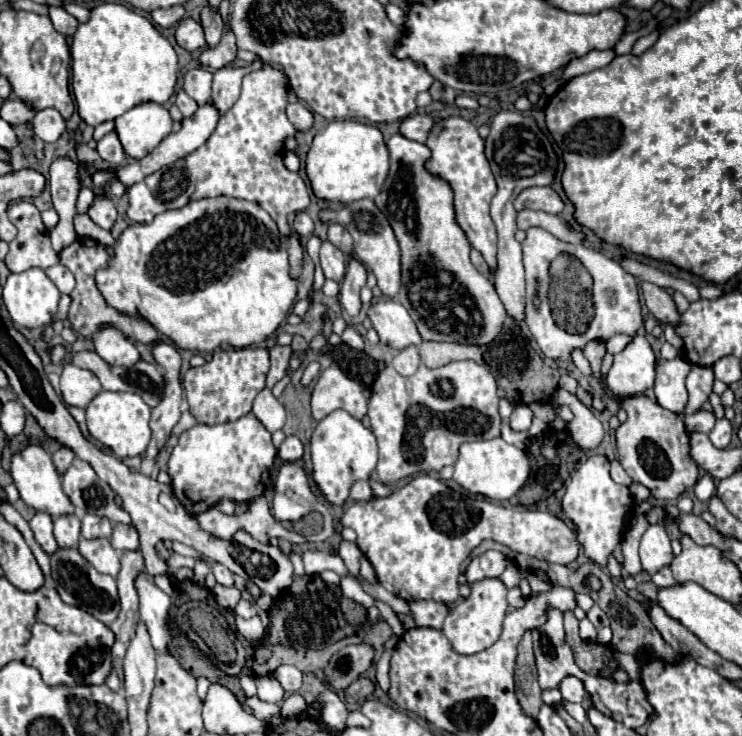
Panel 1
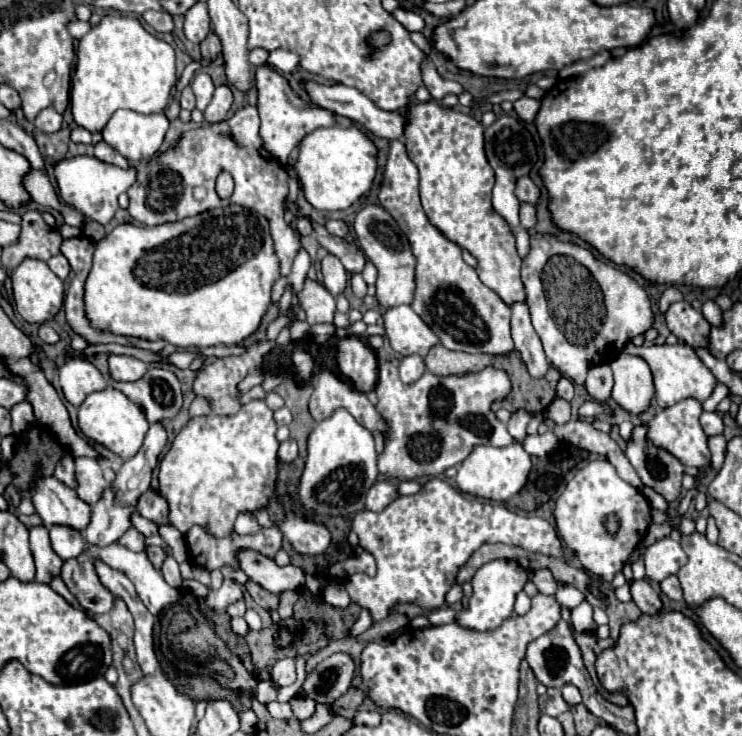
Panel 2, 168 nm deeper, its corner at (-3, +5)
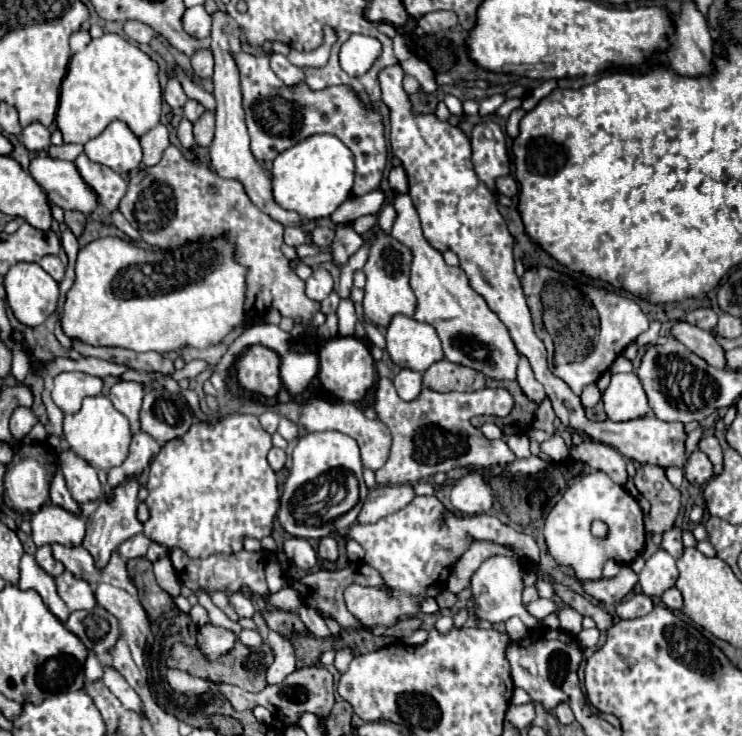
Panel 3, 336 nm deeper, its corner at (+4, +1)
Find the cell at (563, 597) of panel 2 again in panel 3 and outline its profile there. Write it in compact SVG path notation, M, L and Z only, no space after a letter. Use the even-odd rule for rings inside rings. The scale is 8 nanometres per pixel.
M540 598L540 600L536 600L536 602L528 602L528 604L524 604L524 608L526 608L532 616L536 616L538 620L544 620L548 614L552 614L552 612L556 610L556 604L554 604L552 600Z

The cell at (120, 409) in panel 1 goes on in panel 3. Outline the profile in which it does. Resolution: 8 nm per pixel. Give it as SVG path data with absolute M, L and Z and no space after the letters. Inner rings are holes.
M100 394L100 396L84 398L82 408L76 414L64 416L64 440L70 446L70 450L82 460L86 460L92 468L110 470L126 460L132 432L128 418L120 414L106 396Z

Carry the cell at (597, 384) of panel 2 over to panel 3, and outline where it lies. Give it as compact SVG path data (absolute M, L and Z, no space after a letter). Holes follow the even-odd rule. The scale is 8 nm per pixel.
M590 384L588 388L584 388L584 392L582 392L580 398L582 398L584 408L592 408L592 406L596 406L596 404L600 402L600 392L598 392L596 384Z

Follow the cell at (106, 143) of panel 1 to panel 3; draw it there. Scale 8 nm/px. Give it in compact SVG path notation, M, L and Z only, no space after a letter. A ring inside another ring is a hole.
M80 154L74 160L74 166L78 170L78 174L82 176L82 180L90 186L90 190L96 194L98 204L112 214L114 210L118 210L118 202L122 200L122 196L126 194L126 180L112 172L110 168L104 168L102 164L92 164L84 154Z

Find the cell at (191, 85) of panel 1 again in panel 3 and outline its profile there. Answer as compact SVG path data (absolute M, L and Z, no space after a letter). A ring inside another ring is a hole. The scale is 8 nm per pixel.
M188 100L184 106L184 116L194 124L200 116L204 114L204 108L200 104L196 104L196 100Z

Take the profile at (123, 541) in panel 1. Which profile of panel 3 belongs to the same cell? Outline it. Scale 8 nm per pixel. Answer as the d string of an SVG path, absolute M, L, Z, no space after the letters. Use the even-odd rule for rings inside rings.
M136 534L132 538L128 538L124 544L118 546L118 554L122 558L138 558L138 556L146 556L146 550L150 546L150 540L144 534Z

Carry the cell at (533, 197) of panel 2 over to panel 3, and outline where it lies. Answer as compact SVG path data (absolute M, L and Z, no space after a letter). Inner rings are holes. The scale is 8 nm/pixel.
M500 176L496 178L496 190L508 198L516 198L518 196L518 184L512 176Z

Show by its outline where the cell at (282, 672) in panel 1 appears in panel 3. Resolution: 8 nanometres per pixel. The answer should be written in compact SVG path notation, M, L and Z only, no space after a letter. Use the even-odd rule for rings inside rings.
M278 632L268 634L268 646L272 648L274 654L274 662L268 668L268 684L280 684L288 674L296 670L294 648L290 640Z

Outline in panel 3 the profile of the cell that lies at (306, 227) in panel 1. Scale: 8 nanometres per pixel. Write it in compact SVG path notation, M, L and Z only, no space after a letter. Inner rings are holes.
M288 226L286 232L284 232L284 242L288 246L300 246L306 242L306 234L302 228L296 228L296 226Z

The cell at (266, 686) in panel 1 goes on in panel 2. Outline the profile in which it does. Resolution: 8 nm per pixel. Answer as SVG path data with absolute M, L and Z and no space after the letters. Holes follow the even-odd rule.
M259 680L257 684L257 700L261 704L267 704L267 702L273 702L279 694L279 688L271 682L271 680Z

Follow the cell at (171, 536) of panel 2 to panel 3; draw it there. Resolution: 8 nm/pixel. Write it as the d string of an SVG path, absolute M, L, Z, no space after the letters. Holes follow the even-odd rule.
M128 478L122 486L118 486L114 490L114 498L108 502L106 498L102 498L98 510L90 516L88 528L86 528L86 536L84 536L84 548L92 554L96 568L104 570L112 552L130 536L140 534L142 532L142 524L136 520L136 506L138 506L138 482L134 478Z

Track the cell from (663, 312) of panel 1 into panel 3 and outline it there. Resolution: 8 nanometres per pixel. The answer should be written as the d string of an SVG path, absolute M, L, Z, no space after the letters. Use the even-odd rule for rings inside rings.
M678 322L672 328L672 336L680 340L684 346L688 346L692 352L696 352L700 358L704 358L710 366L726 368L724 348L716 342L712 332L700 330L698 326L692 326L688 322Z

